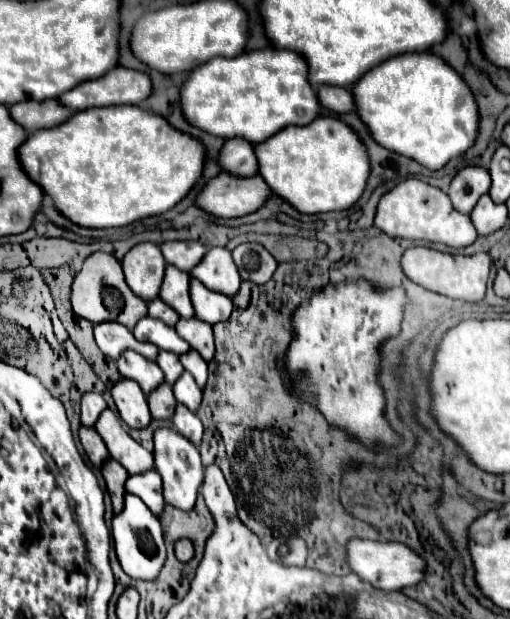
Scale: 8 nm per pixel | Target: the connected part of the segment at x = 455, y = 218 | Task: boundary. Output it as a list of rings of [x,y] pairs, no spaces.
[[[406,179],[400,185],[396,185],[392,191],[388,191],[378,203],[374,225],[380,231],[388,233],[390,237],[422,239],[422,241],[432,241],[432,243],[444,243],[456,249],[472,245],[478,237],[472,225],[472,219],[464,213],[458,213],[452,207],[450,197],[444,191],[420,179]]]

